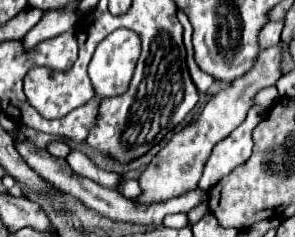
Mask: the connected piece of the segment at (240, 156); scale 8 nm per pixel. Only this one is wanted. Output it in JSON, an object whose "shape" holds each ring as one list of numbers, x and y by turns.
{"shape":[[250,110,248,118,234,130,226,140,220,140,214,150,210,160,206,162,202,180,198,186,204,190,210,190,218,180,226,174,230,174,236,166,244,164,250,154,252,154,252,130,264,120,264,110]]}

